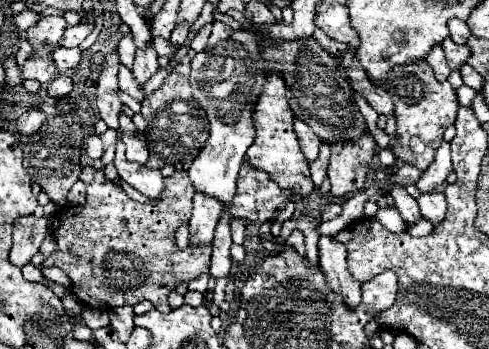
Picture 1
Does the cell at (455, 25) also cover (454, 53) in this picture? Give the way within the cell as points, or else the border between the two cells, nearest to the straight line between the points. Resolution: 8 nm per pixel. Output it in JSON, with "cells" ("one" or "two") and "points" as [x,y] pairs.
{"cells":"two","points":[[449,37],[456,44],[466,45]]}

